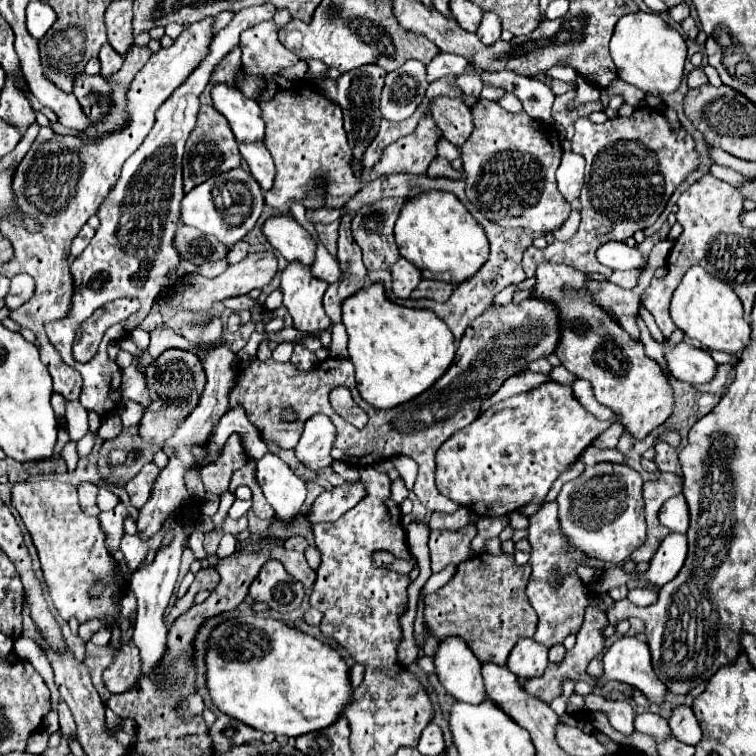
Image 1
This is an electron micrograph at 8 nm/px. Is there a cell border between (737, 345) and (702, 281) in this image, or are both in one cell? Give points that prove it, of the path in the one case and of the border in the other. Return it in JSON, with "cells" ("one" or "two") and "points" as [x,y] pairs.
{"cells":"one","points":[[714,316]]}

